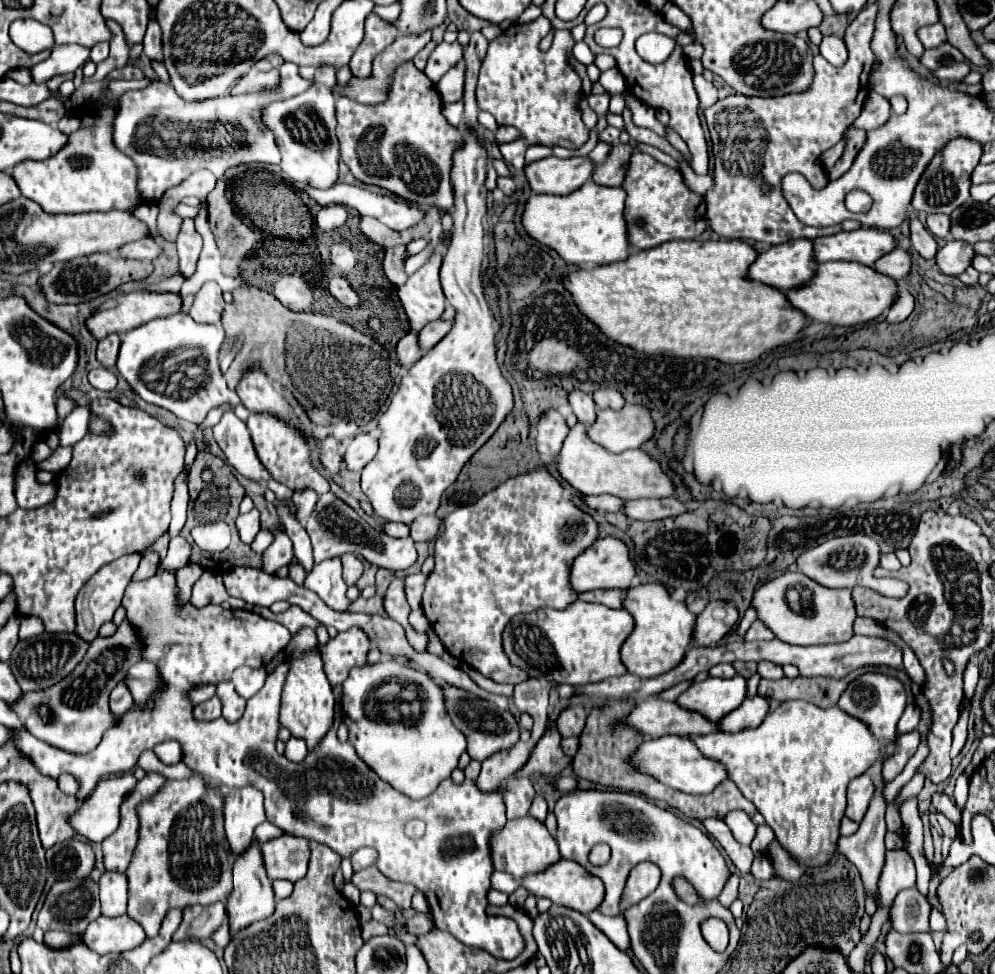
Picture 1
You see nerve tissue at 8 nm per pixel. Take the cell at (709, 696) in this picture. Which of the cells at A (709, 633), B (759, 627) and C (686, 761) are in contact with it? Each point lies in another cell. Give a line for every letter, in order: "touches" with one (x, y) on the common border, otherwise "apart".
A: apart
B: apart
C: apart

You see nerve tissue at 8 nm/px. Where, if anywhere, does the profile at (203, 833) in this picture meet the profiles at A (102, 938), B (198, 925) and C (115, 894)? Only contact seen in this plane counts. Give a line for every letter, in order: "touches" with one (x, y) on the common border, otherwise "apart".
A: touches (138, 924)
B: touches (203, 905)
C: touches (127, 891)

